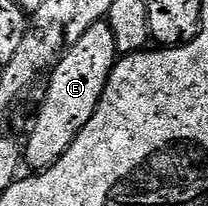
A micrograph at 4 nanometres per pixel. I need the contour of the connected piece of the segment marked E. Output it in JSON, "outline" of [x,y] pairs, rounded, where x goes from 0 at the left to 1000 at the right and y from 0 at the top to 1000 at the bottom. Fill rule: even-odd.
{"outline":[[[519,97],[462,102],[317,233],[284,311],[231,359],[236,456],[216,471],[216,515],[178,568],[178,612],[139,689],[125,680],[111,704],[111,782],[135,816],[139,801],[159,816],[144,825],[236,820],[284,791],[284,772],[303,772],[322,714],[341,714],[399,617],[438,597],[514,422],[514,383],[567,291],[553,150],[524,126]]]}

